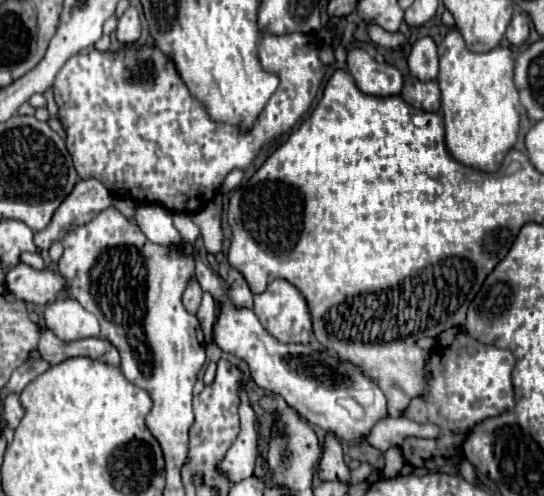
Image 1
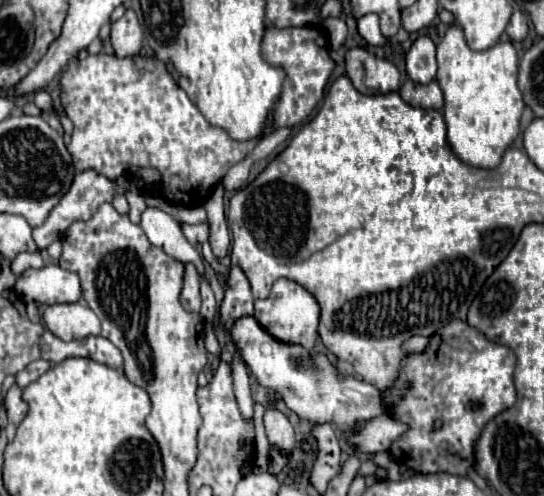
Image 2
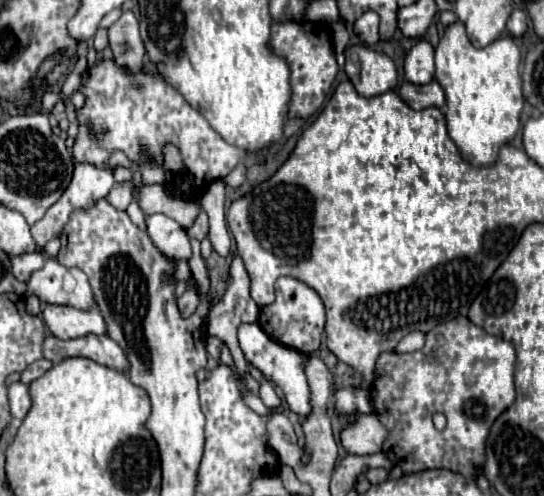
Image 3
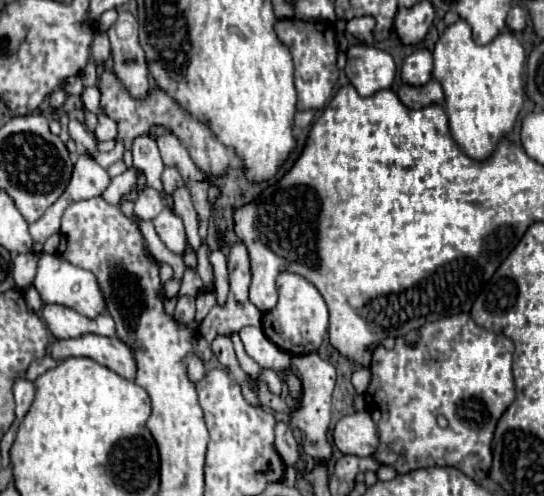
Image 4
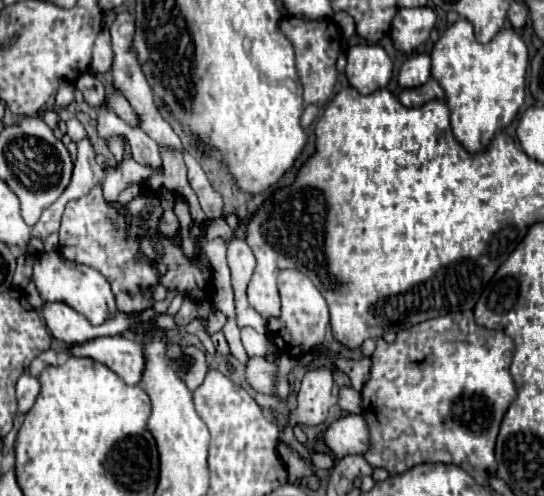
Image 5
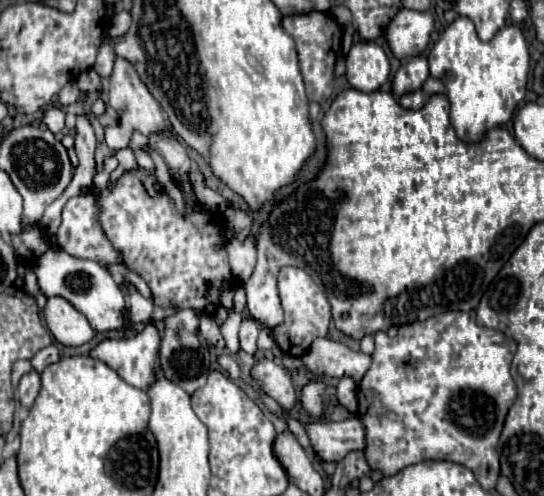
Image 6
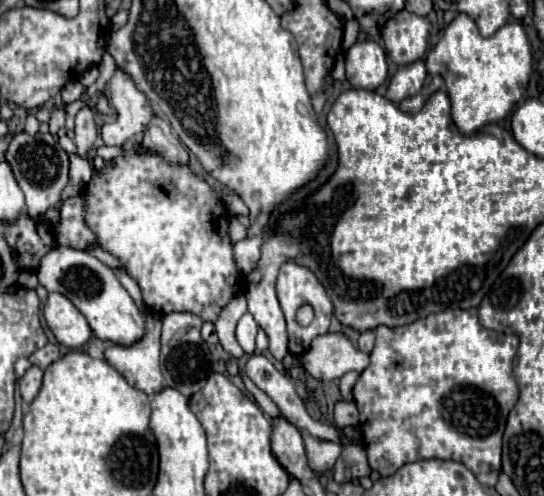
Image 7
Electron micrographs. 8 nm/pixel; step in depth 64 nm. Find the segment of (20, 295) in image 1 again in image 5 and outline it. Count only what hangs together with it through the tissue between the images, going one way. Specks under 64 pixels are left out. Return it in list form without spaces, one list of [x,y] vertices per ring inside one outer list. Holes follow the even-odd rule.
[[[42,252],[36,258],[32,280],[44,302],[70,304],[70,308],[84,314],[90,320],[90,324],[94,324],[94,326],[98,326],[104,320],[118,314],[114,308],[114,294],[110,292],[110,284],[106,284],[106,278],[100,272],[94,272],[94,268],[86,268],[82,264],[78,266],[78,264],[62,258],[60,252]]]

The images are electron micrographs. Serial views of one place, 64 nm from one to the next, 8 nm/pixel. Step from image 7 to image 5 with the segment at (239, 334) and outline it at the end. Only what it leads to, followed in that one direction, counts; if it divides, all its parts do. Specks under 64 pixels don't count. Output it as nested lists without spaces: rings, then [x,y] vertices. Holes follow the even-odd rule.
[[[242,328],[242,344],[248,356],[280,356],[278,348],[264,334],[254,332],[254,328]]]

